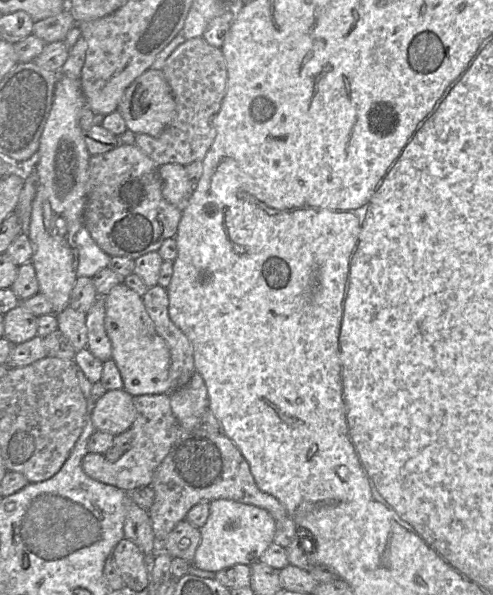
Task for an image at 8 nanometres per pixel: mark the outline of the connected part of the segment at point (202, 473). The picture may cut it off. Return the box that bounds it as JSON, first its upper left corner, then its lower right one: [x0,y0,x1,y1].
[148,429,286,543]

